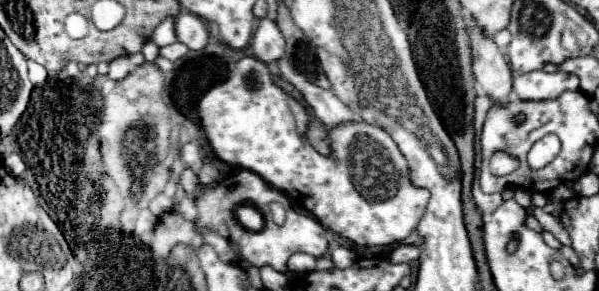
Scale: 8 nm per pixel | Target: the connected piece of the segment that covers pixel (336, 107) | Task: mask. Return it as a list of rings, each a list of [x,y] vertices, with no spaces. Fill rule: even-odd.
[[[281,59],[279,61],[279,69],[281,69],[281,75],[285,81],[289,81],[305,99],[307,107],[315,113],[317,119],[321,119],[325,125],[329,127],[335,127],[339,123],[345,123],[345,121],[353,121],[355,115],[353,111],[343,105],[331,91],[327,89],[321,89],[319,85],[313,85],[309,83],[293,65],[289,65],[287,59]]]

